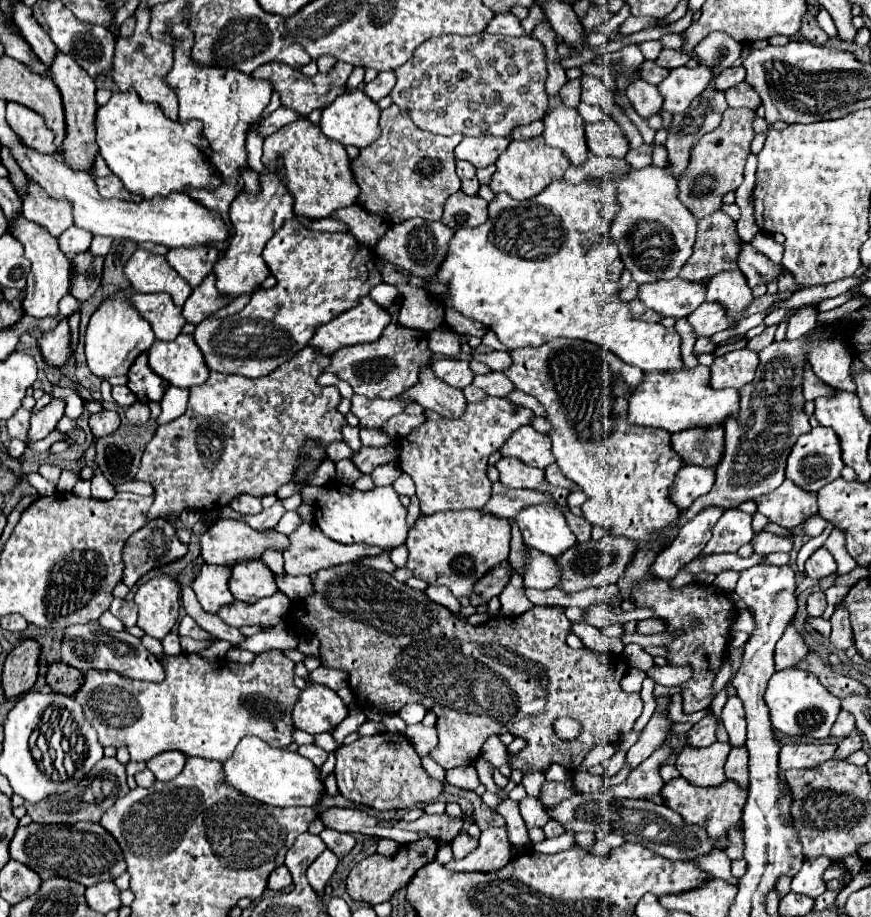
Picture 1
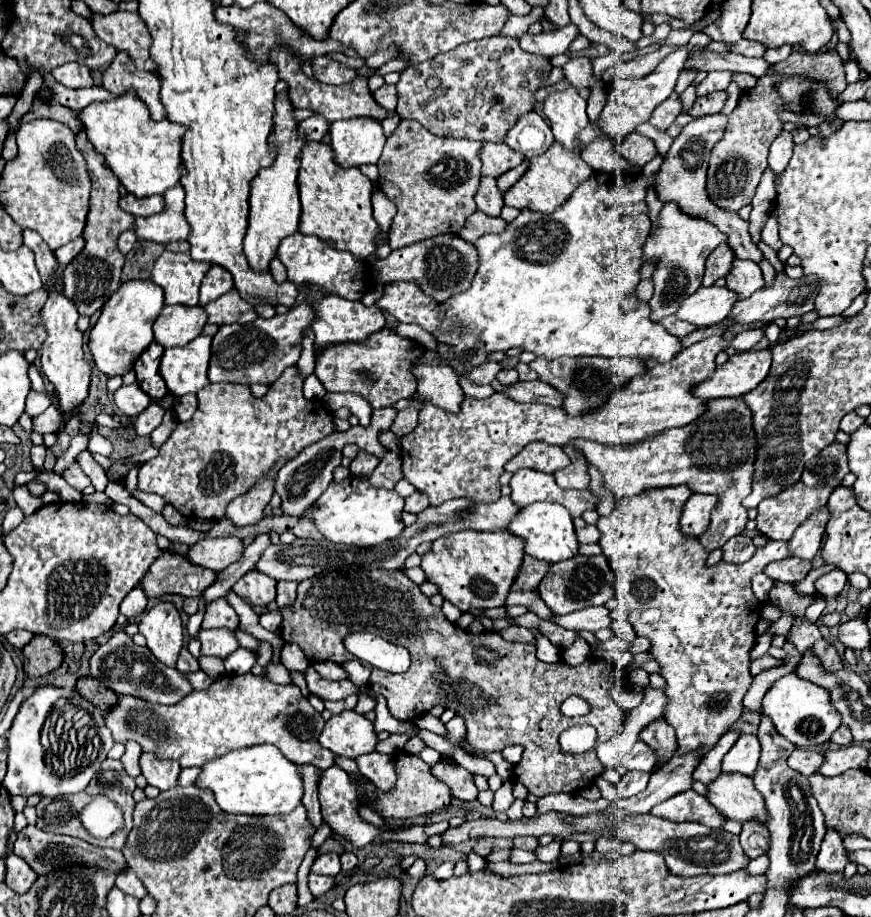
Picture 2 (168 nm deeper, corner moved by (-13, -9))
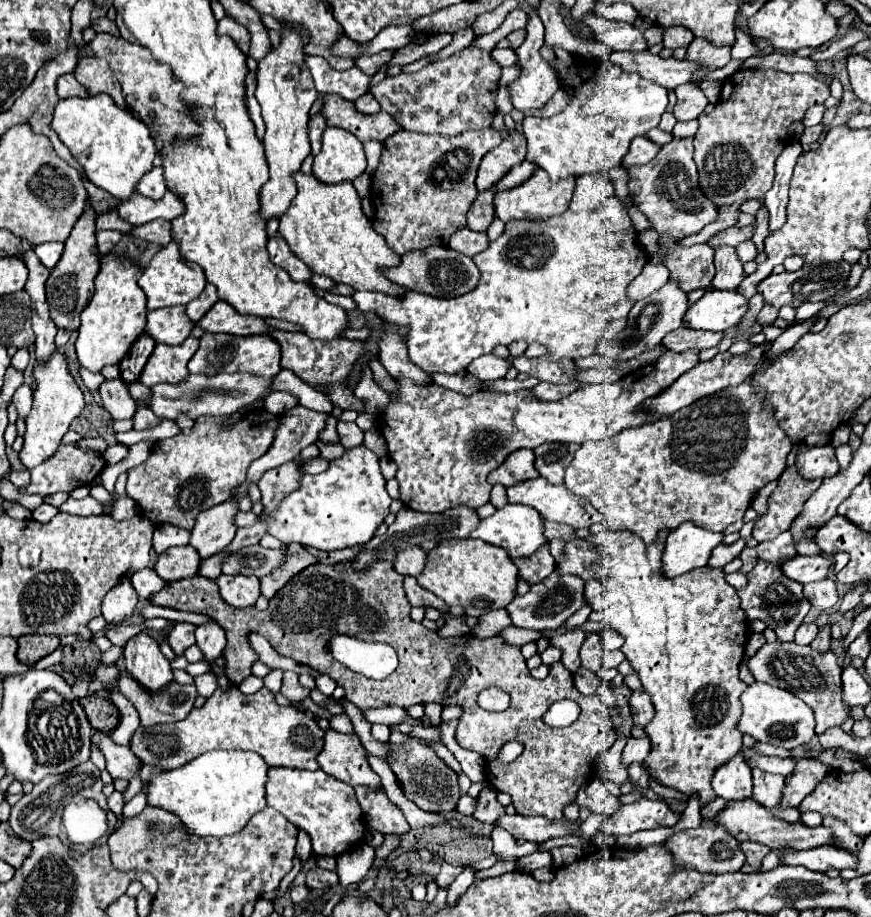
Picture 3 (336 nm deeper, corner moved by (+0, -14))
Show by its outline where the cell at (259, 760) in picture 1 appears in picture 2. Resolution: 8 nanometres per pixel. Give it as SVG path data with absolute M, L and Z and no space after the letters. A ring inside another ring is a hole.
M258 744L226 752L224 756L206 762L200 770L202 772L194 780L194 786L210 790L216 804L226 814L284 814L292 812L302 802L304 790L298 766L294 762L288 762L288 758L284 758L284 754L272 744Z

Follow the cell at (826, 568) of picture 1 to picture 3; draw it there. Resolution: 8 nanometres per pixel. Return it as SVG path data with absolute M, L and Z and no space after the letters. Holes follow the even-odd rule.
M831 579L803 585L803 595L817 609L833 609L837 605L837 589Z

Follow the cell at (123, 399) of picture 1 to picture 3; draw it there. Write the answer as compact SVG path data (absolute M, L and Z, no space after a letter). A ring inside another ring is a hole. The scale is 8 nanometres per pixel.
M121 379L105 381L99 387L101 403L111 413L113 419L131 419L137 411L137 403L131 399L127 385Z

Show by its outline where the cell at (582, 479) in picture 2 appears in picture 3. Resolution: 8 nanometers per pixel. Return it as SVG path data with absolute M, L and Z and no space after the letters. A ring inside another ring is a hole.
M545 443L535 449L535 467L549 483L563 483L563 473L571 465L573 451L577 451L577 443Z

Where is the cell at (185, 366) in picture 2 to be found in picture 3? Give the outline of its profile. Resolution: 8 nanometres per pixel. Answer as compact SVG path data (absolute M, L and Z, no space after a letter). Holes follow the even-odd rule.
M187 337L181 345L155 345L139 381L145 387L155 387L155 383L181 383L189 375L187 363L197 347L199 341L195 337Z

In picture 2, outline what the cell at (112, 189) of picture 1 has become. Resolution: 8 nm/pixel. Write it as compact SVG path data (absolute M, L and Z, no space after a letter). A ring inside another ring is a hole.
M132 194L120 198L120 206L134 214L134 216L152 216L152 214L158 214L164 210L164 198L162 196L148 196L148 198L134 198Z

